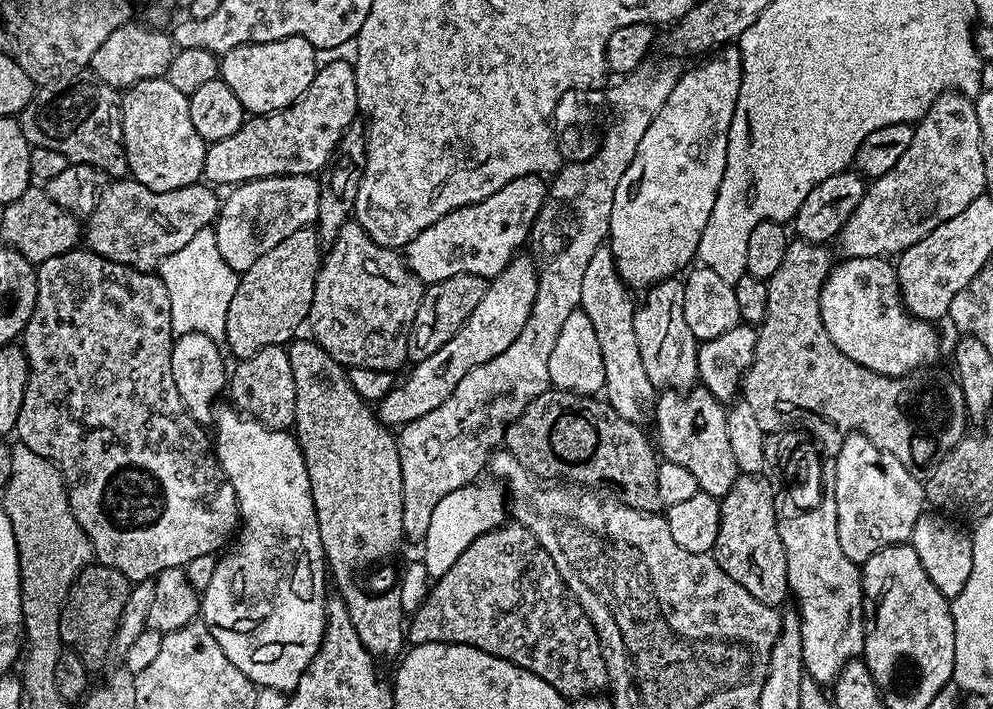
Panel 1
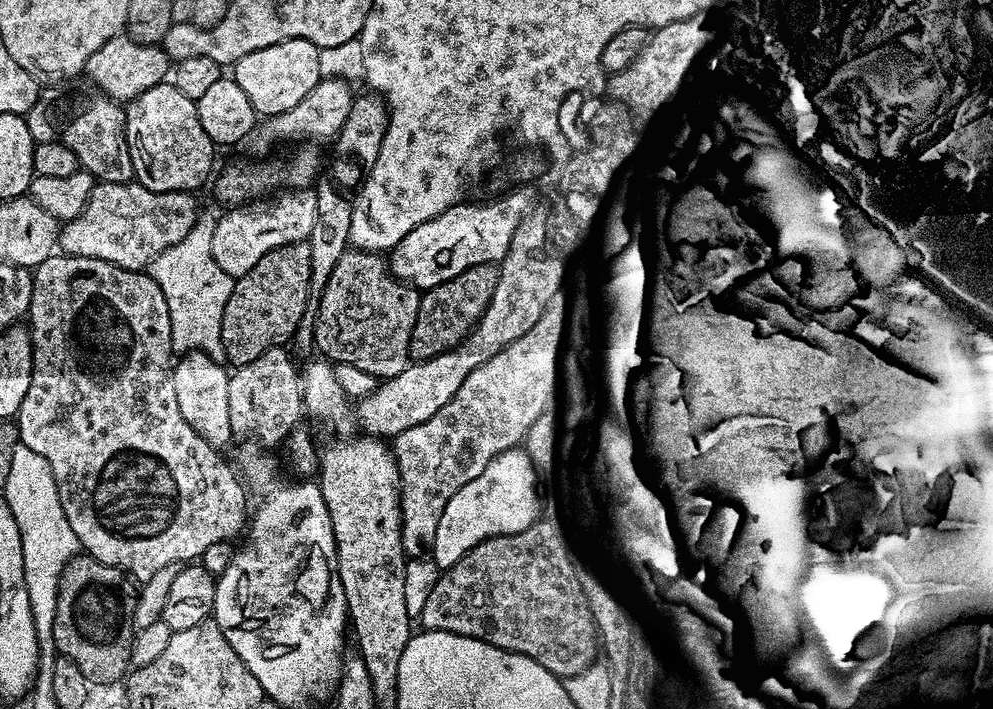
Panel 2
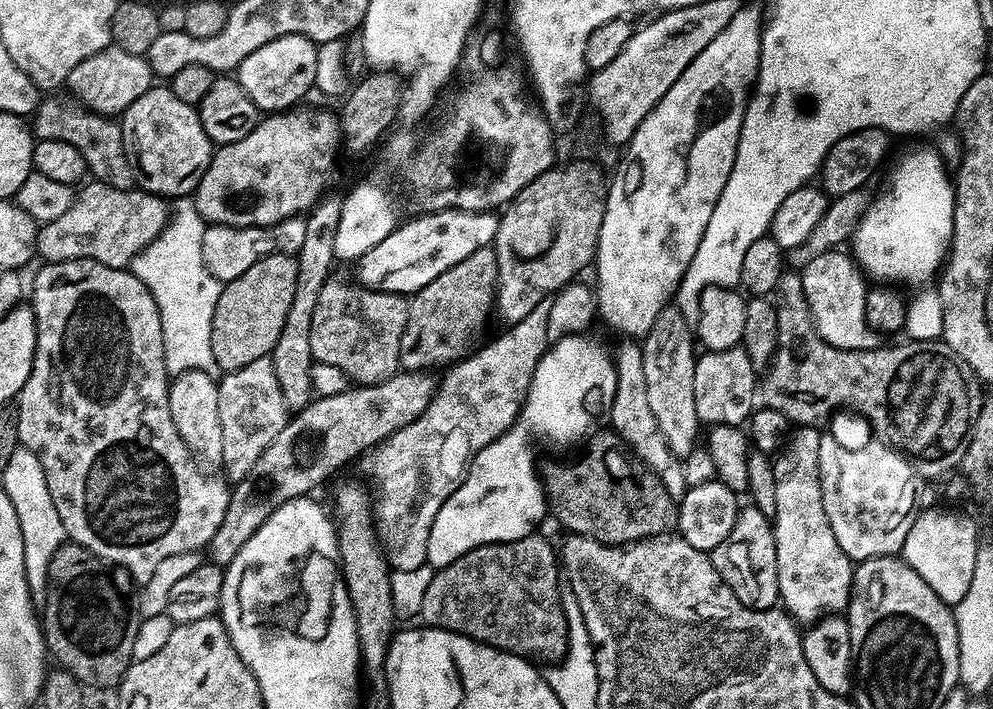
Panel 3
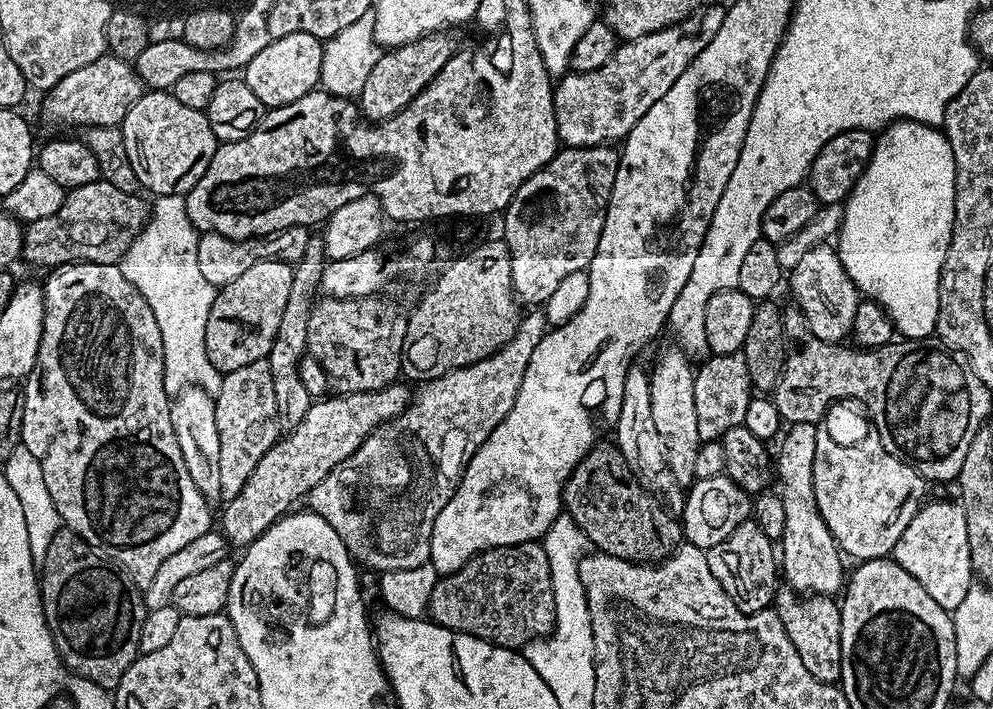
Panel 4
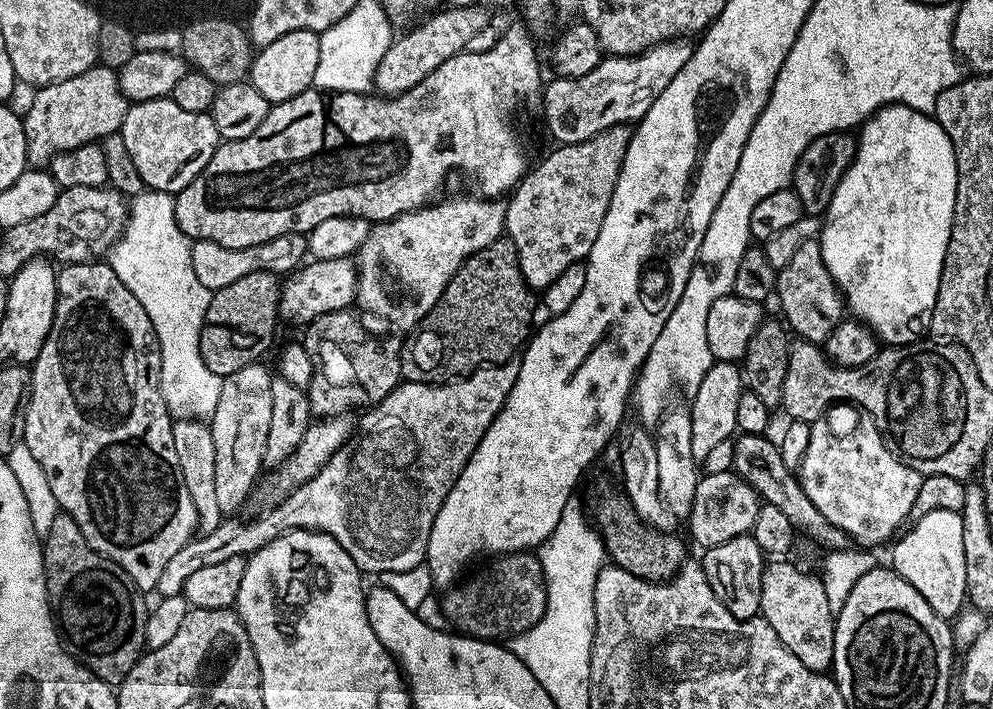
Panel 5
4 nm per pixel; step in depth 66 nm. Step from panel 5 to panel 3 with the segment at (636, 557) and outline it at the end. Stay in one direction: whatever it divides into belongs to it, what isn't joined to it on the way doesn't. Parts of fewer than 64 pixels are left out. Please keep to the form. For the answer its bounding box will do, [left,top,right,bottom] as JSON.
[542,431,677,546]

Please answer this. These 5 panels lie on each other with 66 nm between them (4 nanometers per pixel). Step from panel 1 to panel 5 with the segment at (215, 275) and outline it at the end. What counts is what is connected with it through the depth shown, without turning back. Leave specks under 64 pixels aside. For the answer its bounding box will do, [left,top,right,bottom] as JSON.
[106,190,222,421]

